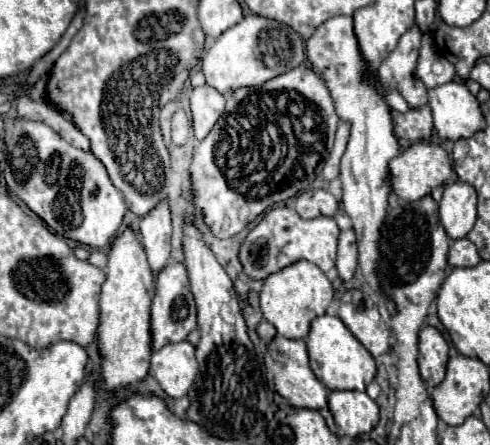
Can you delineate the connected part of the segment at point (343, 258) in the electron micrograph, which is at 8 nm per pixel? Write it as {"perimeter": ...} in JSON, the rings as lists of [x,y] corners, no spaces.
{"perimeter":[[[345,230],[339,236],[337,270],[343,280],[351,280],[357,270],[357,236],[353,234],[353,230]]]}

